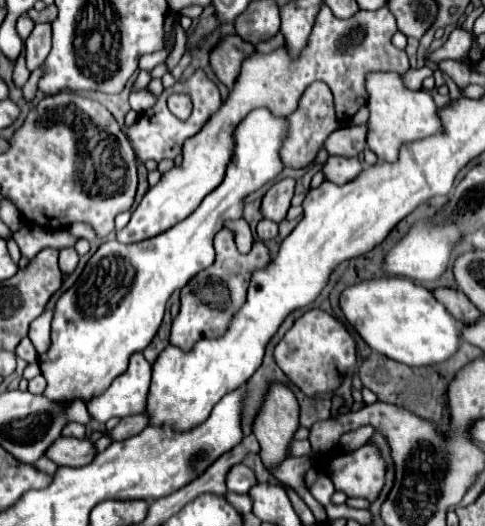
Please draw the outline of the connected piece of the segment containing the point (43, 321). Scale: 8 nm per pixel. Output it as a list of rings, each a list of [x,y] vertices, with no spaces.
[[[47,310],[43,312],[39,318],[35,318],[35,322],[29,326],[29,338],[37,350],[37,354],[43,354],[49,350],[51,346],[51,338],[49,338],[49,324],[51,324],[51,318],[53,318],[53,312]]]

